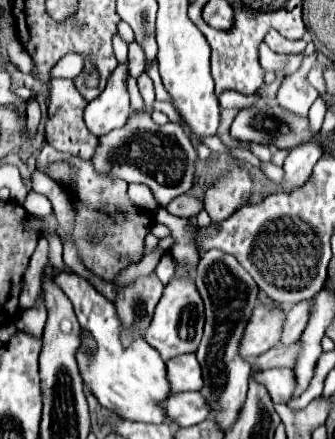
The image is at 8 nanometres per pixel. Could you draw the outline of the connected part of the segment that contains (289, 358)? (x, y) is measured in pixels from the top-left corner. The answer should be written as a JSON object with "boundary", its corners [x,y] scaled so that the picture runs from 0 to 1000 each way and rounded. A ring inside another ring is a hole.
{"boundary":[[[896,772],[884,781],[872,781],[866,790],[830,786],[812,790],[806,800],[770,809],[770,818],[752,818],[752,836],[770,841],[812,841],[812,836],[872,836],[872,827],[884,822],[884,800],[896,800]]]}

